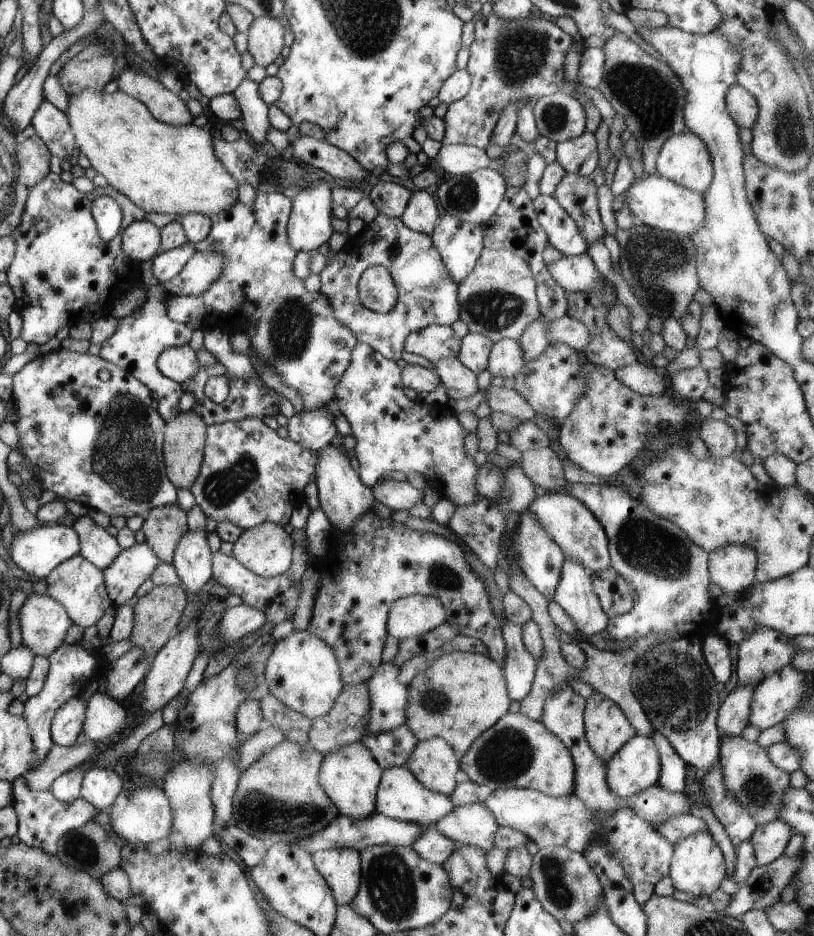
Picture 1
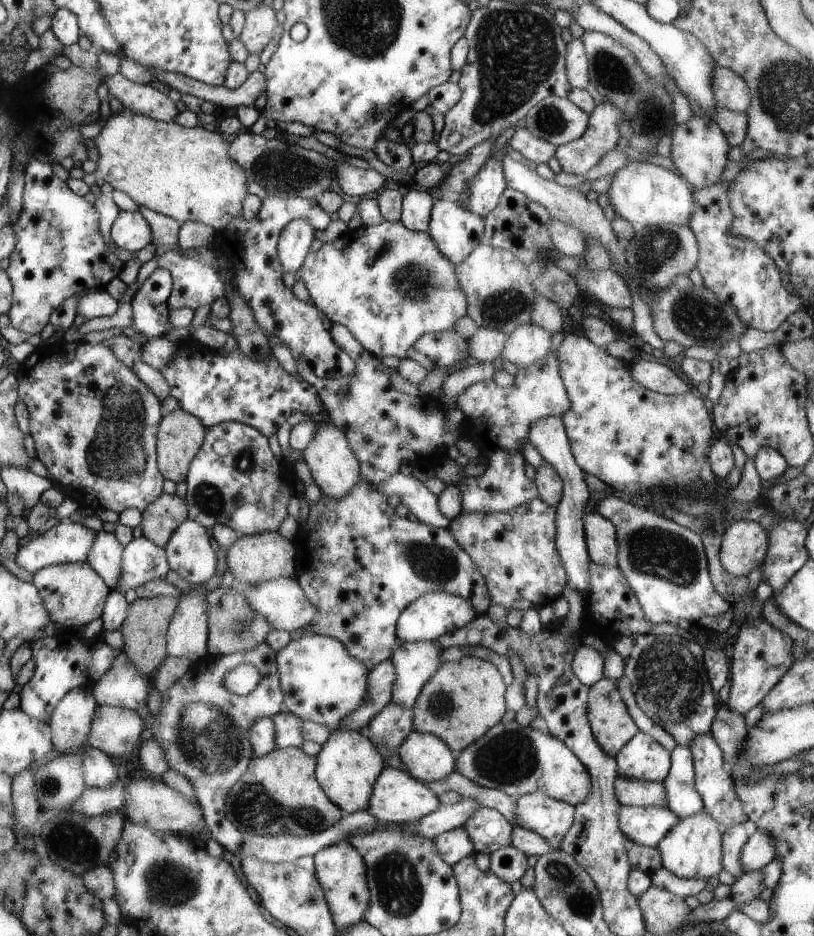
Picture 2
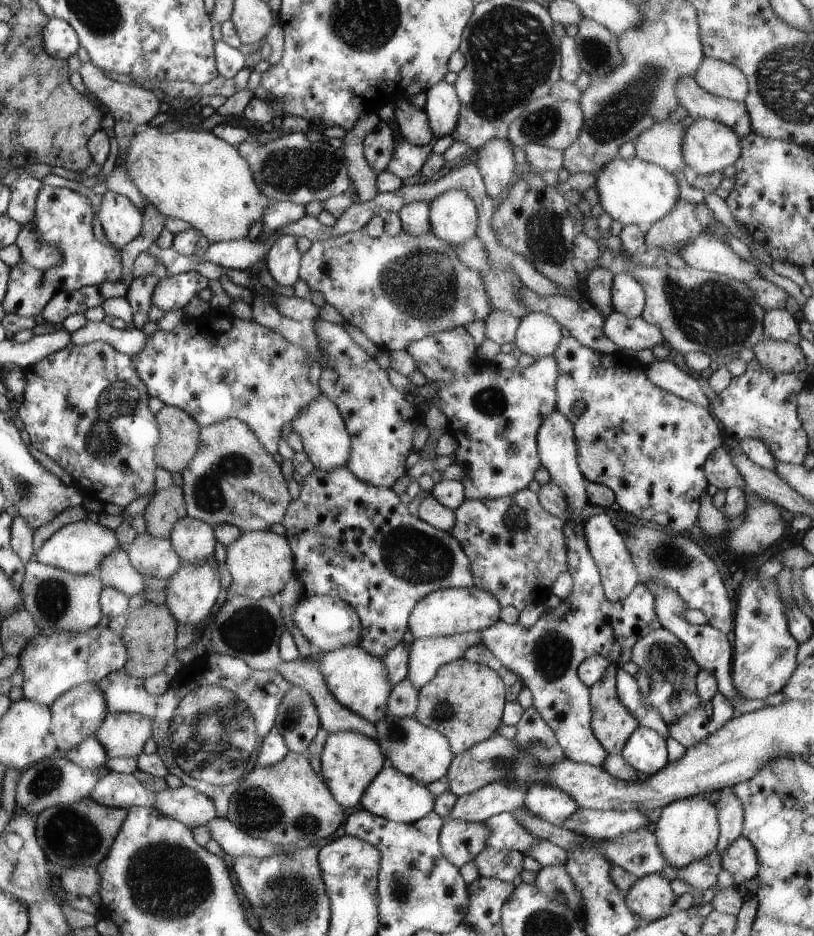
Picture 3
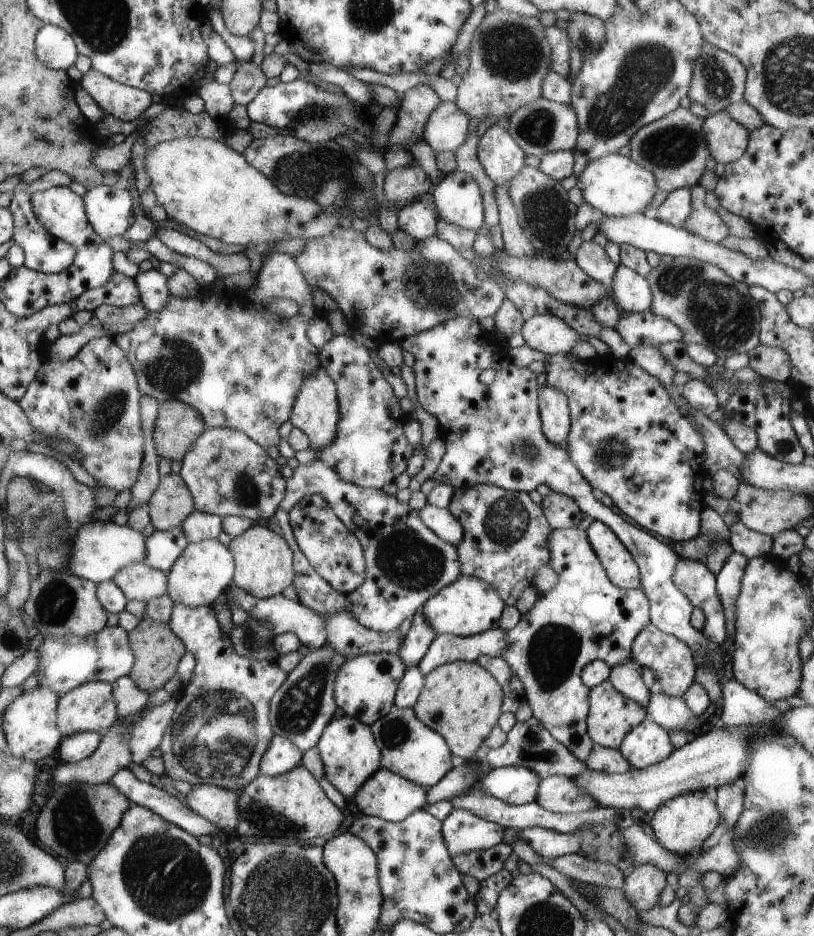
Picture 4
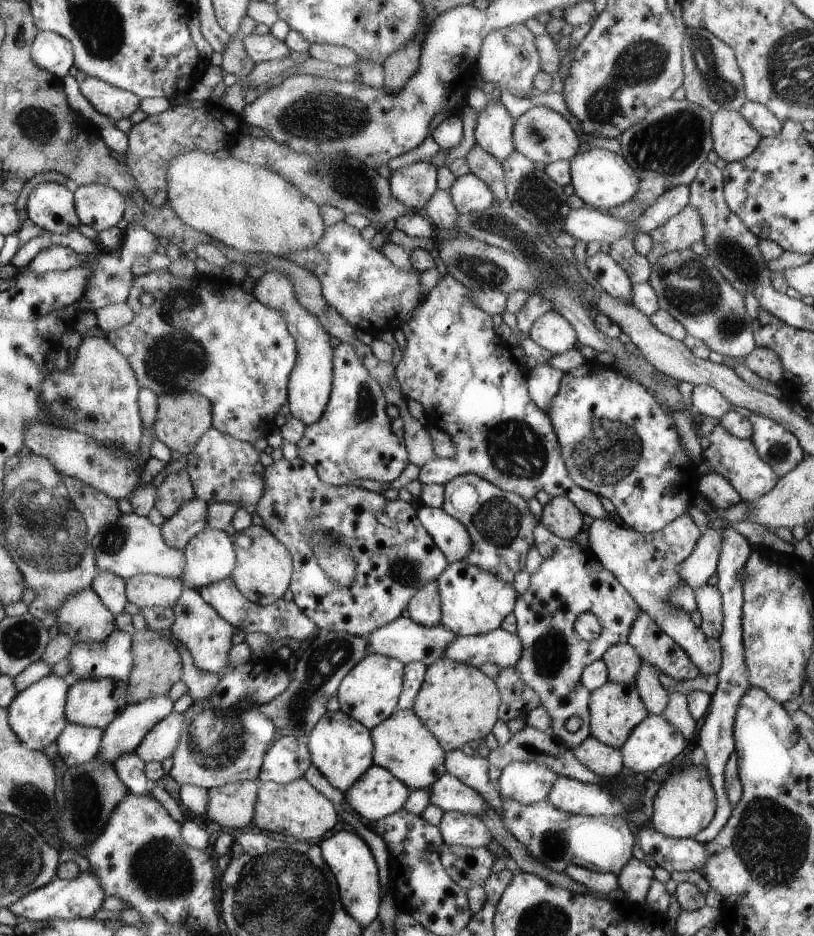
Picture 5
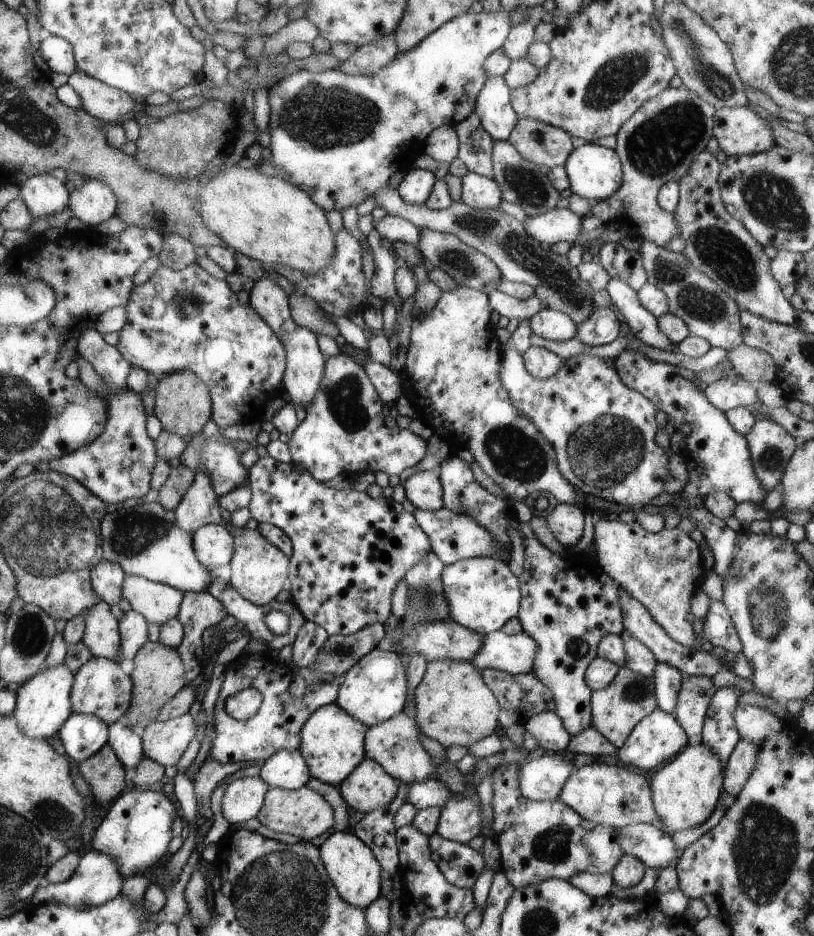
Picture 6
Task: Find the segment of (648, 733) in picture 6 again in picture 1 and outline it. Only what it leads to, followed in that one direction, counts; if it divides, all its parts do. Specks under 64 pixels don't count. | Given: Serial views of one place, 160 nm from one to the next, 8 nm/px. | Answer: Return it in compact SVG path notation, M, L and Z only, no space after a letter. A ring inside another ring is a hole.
M637 734L605 763L608 786L624 802L660 778L660 753L647 736Z

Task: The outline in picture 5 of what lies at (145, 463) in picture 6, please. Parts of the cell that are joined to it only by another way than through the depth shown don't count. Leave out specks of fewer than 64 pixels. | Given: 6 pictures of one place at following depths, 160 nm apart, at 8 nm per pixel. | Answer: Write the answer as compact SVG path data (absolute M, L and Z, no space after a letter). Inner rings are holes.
M42 423L27 425L24 444L32 454L51 461L59 473L81 480L117 501L128 498L135 490L146 465L139 450L125 451L116 443L99 443L93 436Z

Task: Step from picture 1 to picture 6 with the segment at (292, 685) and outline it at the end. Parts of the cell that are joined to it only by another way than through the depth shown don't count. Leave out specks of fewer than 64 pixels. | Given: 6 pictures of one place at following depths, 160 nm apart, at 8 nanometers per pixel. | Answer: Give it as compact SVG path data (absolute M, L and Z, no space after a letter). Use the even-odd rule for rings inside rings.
M374 648L342 676L335 703L358 722L372 727L403 712L407 706L407 691L407 674L399 656L393 651L382 652L380 648Z

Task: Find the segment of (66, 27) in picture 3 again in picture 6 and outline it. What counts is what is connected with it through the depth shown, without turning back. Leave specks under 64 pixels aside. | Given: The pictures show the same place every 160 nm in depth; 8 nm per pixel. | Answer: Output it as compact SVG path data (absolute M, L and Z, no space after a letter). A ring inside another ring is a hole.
M50 35L40 42L38 52L51 72L68 74L70 77L77 72L74 46L63 37Z

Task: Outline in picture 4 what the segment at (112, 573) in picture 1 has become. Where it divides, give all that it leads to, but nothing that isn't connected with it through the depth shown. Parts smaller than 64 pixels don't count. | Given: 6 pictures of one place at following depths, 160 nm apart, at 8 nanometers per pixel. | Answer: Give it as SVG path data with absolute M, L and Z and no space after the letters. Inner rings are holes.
M182 525L165 531L154 531L146 539L147 558L143 563L157 571L168 573L188 543Z

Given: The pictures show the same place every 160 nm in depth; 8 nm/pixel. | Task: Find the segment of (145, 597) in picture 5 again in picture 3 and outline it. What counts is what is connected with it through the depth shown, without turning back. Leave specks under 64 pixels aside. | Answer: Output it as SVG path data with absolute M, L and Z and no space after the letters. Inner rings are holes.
M124 548L109 555L95 575L102 581L103 586L118 589L129 597L142 593L152 582L150 578L139 573Z

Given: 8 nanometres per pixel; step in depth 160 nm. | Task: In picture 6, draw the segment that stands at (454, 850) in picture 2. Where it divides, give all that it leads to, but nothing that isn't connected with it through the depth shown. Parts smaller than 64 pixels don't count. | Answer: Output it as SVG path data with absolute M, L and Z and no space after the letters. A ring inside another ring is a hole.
M458 792L441 808L436 833L442 838L468 845L482 830L482 816L478 804Z

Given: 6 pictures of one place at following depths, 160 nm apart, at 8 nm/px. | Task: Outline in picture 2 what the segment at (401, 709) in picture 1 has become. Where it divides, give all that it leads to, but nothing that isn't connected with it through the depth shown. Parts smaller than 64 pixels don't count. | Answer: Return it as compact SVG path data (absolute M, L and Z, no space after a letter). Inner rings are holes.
M436 641L403 642L397 646L390 658L396 675L392 701L412 708L426 681L443 663L443 650Z

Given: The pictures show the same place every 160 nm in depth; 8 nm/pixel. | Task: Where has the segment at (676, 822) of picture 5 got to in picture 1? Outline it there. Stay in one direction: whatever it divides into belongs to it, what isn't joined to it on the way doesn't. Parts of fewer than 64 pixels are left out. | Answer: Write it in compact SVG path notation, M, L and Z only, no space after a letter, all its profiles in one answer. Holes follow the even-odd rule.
M708 831L695 832L694 835L684 837L673 846L669 875L676 890L692 896L708 896L719 888L720 882L727 876L726 870L725 856Z

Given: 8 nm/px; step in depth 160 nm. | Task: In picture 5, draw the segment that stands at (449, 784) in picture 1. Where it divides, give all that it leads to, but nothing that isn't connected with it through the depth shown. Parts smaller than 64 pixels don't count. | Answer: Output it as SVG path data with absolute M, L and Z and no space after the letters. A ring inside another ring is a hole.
M396 709L392 716L377 724L370 731L373 742L373 764L385 768L413 791L430 788L446 772L443 766L445 751L422 724L413 709Z

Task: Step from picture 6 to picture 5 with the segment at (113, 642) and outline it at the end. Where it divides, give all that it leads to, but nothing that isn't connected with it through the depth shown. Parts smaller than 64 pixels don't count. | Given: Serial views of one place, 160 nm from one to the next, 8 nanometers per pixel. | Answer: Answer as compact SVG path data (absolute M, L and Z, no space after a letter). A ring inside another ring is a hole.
M91 588L77 591L59 611L56 627L76 643L104 642L117 630L115 613Z

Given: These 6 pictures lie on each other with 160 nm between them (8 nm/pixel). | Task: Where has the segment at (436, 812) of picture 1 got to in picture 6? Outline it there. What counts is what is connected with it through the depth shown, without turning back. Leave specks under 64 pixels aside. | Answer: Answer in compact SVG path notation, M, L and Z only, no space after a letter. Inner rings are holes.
M365 759L338 788L348 807L369 813L395 800L399 784L374 760Z

